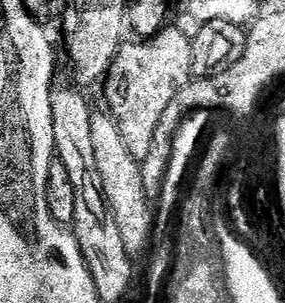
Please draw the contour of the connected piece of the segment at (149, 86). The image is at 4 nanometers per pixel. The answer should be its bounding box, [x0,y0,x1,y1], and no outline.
[104,25,195,161]

